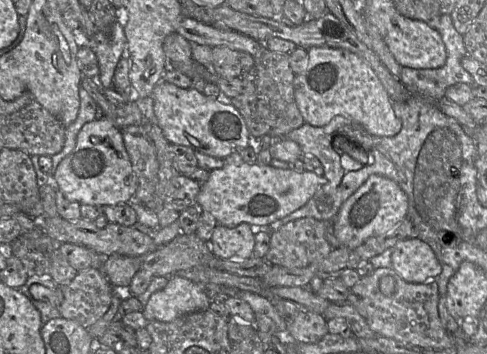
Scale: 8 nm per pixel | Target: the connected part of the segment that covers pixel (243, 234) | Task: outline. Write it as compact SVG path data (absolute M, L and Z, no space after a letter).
M247 223L235 228L217 225L208 245L213 255L223 260L244 260L253 256L255 229Z

